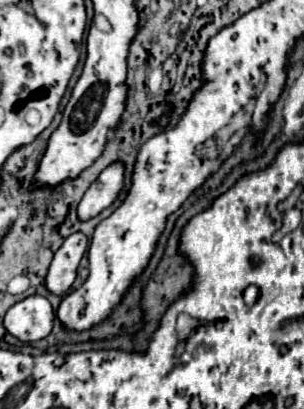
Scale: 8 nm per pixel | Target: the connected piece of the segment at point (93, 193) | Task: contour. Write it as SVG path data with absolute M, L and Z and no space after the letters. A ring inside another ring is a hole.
M114 163L108 169L104 169L82 197L78 205L78 217L86 221L96 217L102 209L110 207L122 189L122 179L124 179L124 167L120 163Z

